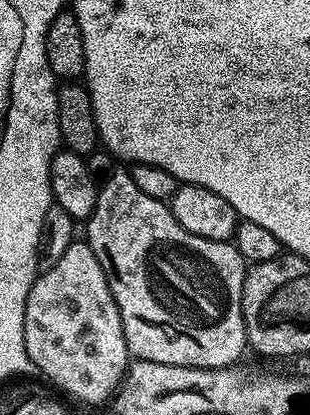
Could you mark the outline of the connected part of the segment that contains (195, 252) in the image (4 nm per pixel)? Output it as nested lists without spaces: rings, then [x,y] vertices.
[[[114,169],[104,176],[103,182],[97,188],[97,200],[95,209],[87,221],[89,236],[87,242],[89,248],[99,257],[99,265],[103,265],[103,273],[107,277],[107,285],[115,297],[115,305],[119,309],[119,317],[123,325],[123,333],[127,341],[127,349],[133,359],[143,361],[155,361],[159,365],[175,365],[176,367],[228,367],[234,366],[233,362],[247,351],[245,338],[245,322],[243,321],[243,309],[241,298],[243,297],[243,281],[247,264],[245,258],[240,255],[229,241],[211,241],[207,237],[195,237],[195,233],[187,233],[179,221],[175,221],[173,208],[168,202],[160,203],[153,195],[148,195],[131,176],[125,171]]]

